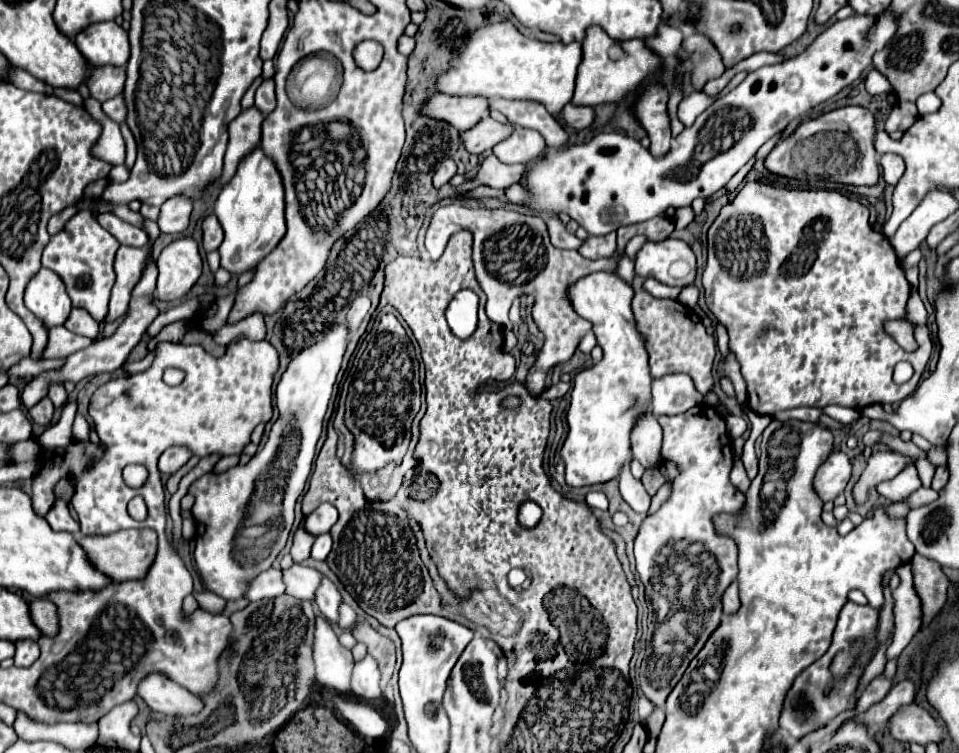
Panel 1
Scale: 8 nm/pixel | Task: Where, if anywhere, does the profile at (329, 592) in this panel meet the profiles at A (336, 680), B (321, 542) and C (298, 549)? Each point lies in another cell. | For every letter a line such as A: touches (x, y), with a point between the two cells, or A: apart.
A: touches (325, 617)
B: apart
C: apart

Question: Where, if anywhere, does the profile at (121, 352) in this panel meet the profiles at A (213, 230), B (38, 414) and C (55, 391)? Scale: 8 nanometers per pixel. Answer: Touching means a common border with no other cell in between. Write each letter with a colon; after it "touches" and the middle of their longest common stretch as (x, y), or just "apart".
A: apart
B: touches (36, 402)
C: touches (49, 383)

